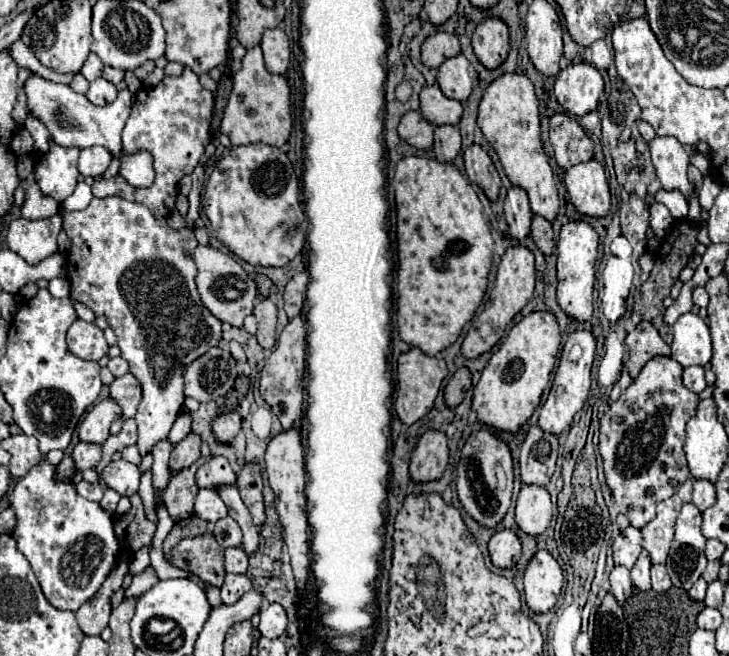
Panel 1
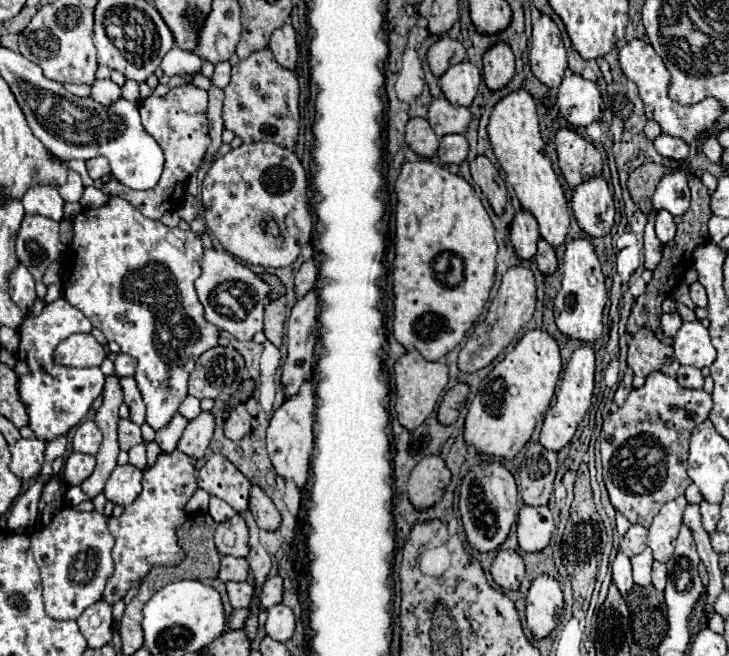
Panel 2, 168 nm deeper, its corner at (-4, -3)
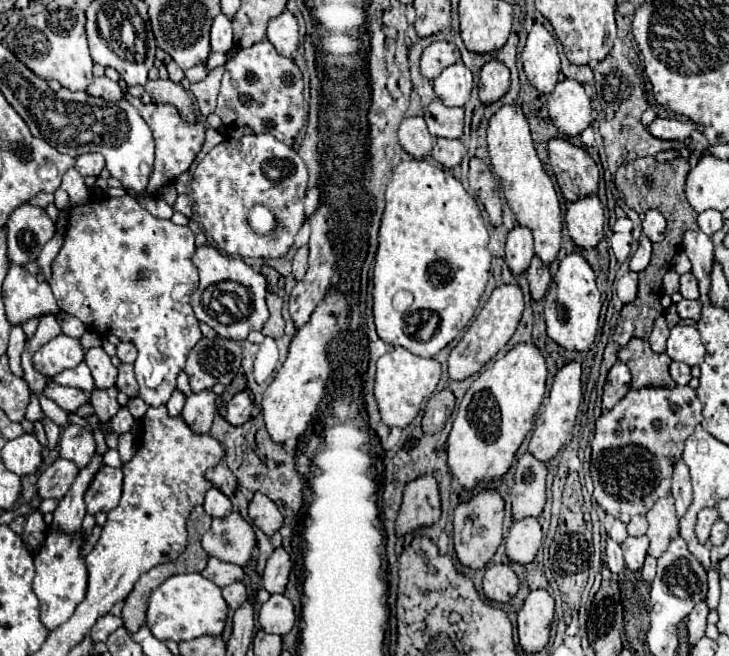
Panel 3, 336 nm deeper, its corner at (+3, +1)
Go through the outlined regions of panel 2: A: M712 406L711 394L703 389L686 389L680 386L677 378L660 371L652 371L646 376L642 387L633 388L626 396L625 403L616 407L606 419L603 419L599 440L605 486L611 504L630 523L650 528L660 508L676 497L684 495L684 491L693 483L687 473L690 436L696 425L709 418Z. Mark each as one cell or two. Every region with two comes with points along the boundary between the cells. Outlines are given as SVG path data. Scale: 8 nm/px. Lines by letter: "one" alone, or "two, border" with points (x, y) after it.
A: one

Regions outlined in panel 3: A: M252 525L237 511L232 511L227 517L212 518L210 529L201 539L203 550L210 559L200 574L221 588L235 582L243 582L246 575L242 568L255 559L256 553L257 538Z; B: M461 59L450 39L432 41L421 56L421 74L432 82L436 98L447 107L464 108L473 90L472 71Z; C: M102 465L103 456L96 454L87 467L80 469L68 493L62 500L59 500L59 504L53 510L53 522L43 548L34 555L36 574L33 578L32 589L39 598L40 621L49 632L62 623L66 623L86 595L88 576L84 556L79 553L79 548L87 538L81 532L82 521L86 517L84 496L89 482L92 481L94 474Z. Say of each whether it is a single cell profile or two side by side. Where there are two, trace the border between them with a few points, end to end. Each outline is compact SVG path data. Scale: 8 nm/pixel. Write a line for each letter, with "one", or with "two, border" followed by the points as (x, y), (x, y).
A: two, border (210, 557), (215, 556), (220, 560), (233, 562), (242, 567)
B: two, border (461, 62), (455, 62), (447, 66), (431, 81)
C: two, border (49, 531), (53, 530), (67, 534), (74, 534), (80, 531)

